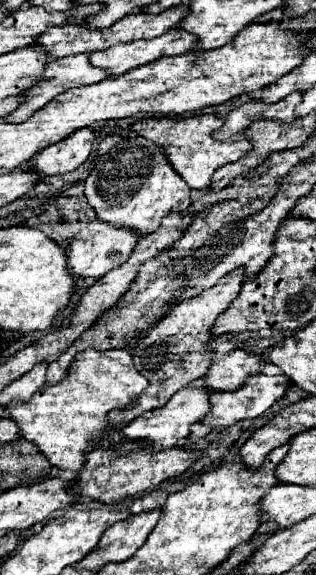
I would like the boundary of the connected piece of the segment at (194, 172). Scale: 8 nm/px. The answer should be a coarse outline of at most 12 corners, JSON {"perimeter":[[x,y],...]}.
{"perimeter":[[214,115],[150,117],[132,131],[166,149],[192,189],[250,151],[238,133],[216,141]]}

